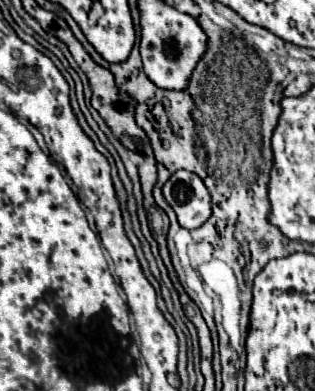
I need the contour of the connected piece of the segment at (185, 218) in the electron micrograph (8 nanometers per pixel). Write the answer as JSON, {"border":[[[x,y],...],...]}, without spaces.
{"border":[[[176,171],[164,185],[164,197],[174,207],[178,223],[186,229],[204,225],[212,215],[212,197],[204,181],[192,171]]]}

